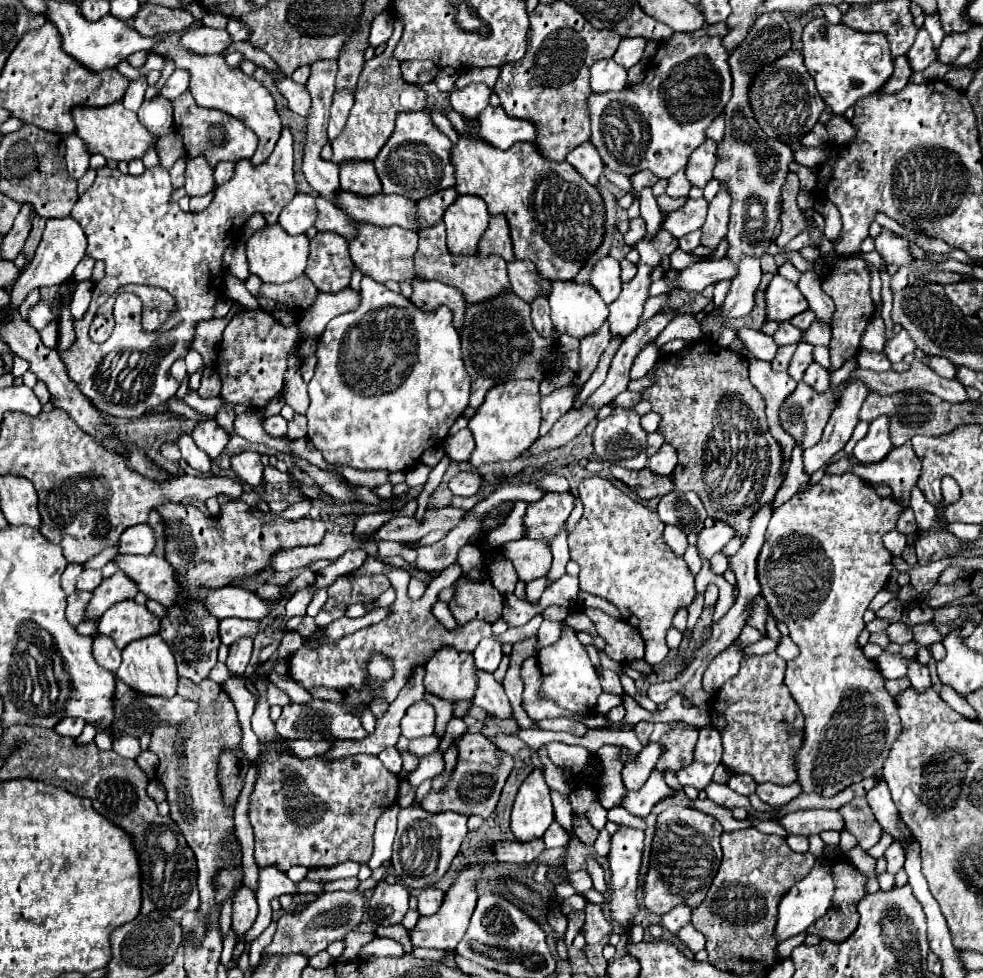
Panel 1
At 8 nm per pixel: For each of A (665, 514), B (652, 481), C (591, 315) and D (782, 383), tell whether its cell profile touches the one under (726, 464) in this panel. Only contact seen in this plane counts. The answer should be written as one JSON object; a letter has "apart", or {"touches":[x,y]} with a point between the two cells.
{"A":{"touches":[696,495]},"B":{"touches":[674,481]},"C":"apart","D":{"touches":[766,418]}}

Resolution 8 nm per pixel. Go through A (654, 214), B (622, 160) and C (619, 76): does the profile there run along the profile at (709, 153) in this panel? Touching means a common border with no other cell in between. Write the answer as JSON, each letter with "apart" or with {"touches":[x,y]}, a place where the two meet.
{"A":"apart","B":{"touches":[692,152]},"C":"apart"}

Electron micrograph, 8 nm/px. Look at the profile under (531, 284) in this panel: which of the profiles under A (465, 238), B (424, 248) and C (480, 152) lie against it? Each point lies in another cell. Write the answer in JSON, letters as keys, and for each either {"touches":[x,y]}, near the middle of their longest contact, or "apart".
{"A":"apart","B":{"touches":[507,275]},"C":{"touches":[534,267]}}

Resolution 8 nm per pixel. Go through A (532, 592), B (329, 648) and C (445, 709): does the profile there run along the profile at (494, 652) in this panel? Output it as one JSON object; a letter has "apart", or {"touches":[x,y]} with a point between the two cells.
{"A":"apart","B":{"touches":[480,640]},"C":"apart"}

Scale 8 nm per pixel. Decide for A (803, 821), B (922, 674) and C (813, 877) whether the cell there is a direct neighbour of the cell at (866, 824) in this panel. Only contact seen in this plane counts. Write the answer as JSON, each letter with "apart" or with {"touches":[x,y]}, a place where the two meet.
{"A":{"touches":[842,817]},"B":"apart","C":"apart"}

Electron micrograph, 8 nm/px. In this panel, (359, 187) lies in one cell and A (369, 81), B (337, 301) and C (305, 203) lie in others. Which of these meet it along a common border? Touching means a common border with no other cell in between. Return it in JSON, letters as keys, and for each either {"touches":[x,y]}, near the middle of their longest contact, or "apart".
{"A":{"touches":[356,159]},"B":"apart","C":"apart"}

